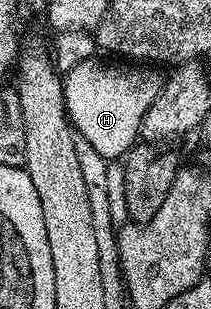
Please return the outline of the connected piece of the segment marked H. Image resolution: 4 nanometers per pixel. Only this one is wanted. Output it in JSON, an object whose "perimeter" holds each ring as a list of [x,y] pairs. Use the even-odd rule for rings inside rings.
{"perimeter":[[[91,57],[77,63],[65,74],[66,112],[77,134],[92,145],[107,161],[114,161],[125,154],[139,140],[139,127],[148,106],[159,95],[164,82],[156,69],[138,65],[112,65]]]}

